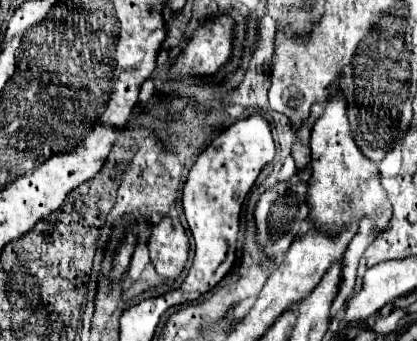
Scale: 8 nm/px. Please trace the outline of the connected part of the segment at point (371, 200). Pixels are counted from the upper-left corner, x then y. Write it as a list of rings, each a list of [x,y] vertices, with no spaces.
[[[342,92],[330,96],[324,102],[324,114],[316,120],[310,136],[312,148],[312,176],[308,180],[308,204],[310,204],[310,220],[322,228],[324,232],[338,234],[352,220],[360,220],[370,216],[376,220],[378,228],[384,230],[392,208],[386,196],[386,190],[378,180],[378,166],[368,160],[362,150],[356,146],[354,136],[348,124],[348,102]]]

